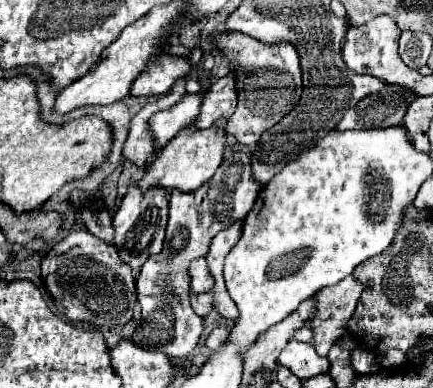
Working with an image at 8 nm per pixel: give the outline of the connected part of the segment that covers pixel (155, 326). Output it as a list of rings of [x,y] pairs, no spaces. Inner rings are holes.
[[[235,152],[223,160],[217,174],[207,180],[199,190],[191,194],[173,192],[169,200],[169,222],[165,248],[161,254],[151,256],[137,278],[137,300],[141,304],[141,320],[131,336],[133,344],[147,350],[165,352],[171,358],[185,358],[193,354],[201,340],[203,318],[199,318],[189,304],[189,276],[187,266],[199,256],[207,256],[209,244],[217,232],[227,228],[233,220],[245,218],[255,200],[259,188],[251,176],[251,156],[247,152]]]

